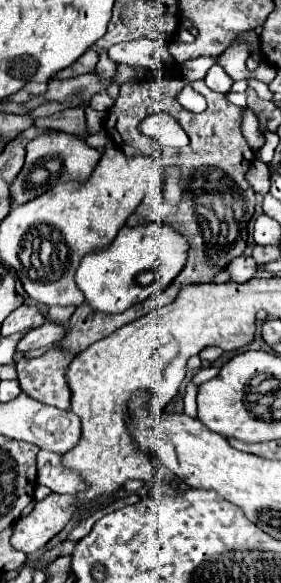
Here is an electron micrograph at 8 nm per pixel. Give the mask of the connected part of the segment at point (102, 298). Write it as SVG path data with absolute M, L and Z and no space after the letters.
M147 223L121 227L115 241L93 253L87 253L77 269L75 281L85 293L85 301L103 313L123 313L149 295L163 291L185 267L189 241L167 223Z

